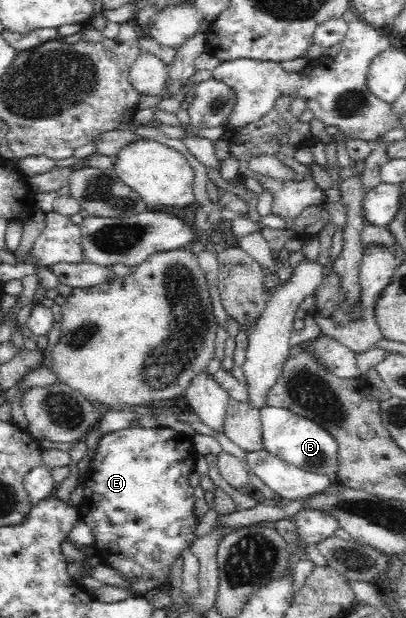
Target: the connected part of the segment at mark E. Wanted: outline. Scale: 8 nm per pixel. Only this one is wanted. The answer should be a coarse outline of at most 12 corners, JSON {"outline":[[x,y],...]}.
{"outline":[[106,433],[80,483],[96,556],[171,587],[196,541],[193,435]]}

